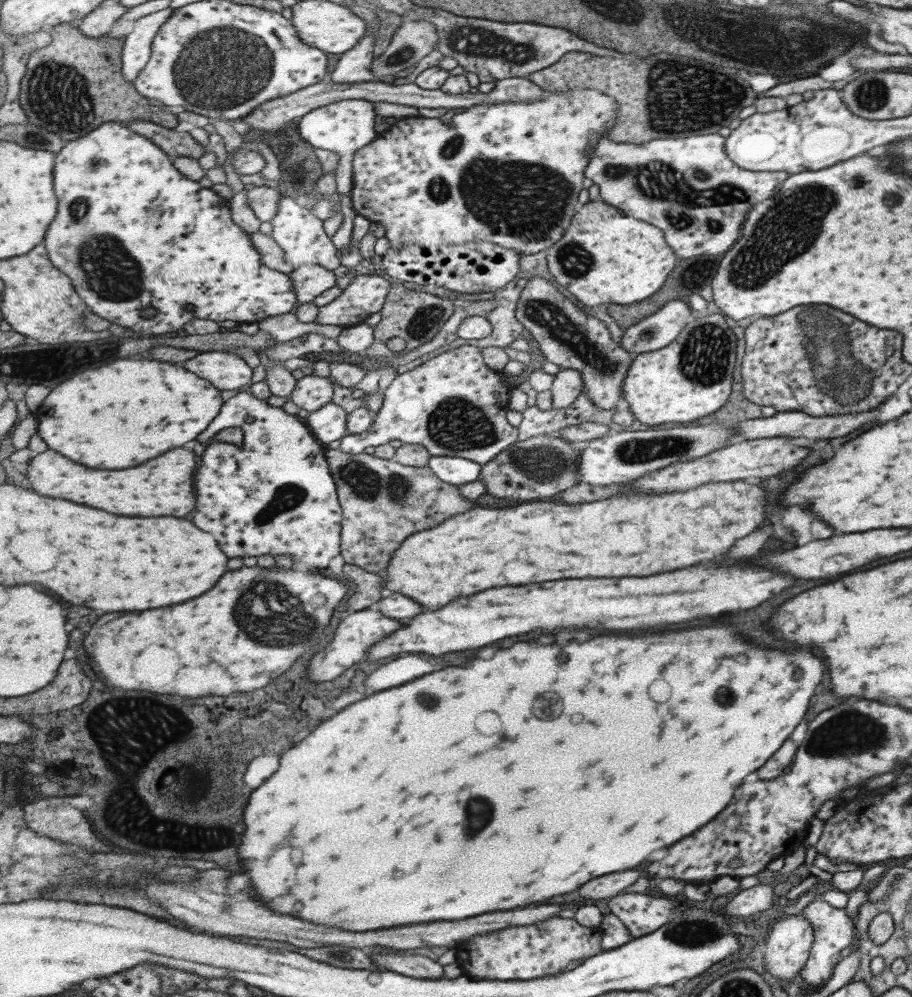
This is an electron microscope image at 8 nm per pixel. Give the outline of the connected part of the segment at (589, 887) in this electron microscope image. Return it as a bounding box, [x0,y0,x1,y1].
[581,870,641,900]

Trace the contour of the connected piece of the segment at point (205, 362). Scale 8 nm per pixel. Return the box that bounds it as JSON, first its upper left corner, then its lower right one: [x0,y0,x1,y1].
[185,352,254,390]

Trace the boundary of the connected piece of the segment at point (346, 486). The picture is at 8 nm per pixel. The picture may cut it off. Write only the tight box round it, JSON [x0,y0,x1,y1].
[326,449,475,573]

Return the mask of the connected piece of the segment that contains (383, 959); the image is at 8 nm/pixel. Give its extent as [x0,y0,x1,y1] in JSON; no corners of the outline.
[371,955,445,979]

